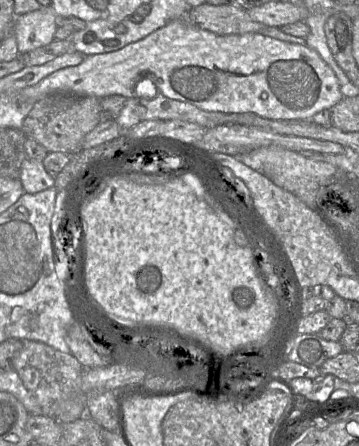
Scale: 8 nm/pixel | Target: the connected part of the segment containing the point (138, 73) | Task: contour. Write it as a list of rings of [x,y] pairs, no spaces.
[[[172,20],[164,27],[152,32],[147,37],[126,45],[125,47],[110,53],[88,55],[84,58],[82,63],[77,66],[70,66],[42,79],[39,83],[19,90],[16,95],[16,100],[19,103],[34,104],[40,99],[51,94],[73,94],[76,96],[91,96],[99,99],[105,98],[110,95],[120,95],[125,98],[135,98],[135,86],[137,82],[143,78],[148,77],[156,84],[157,91],[174,100],[190,103],[204,111],[209,112],[223,112],[223,113],[255,113],[261,117],[273,120],[310,120],[313,115],[324,110],[331,109],[334,105],[343,99],[340,91],[339,81],[328,66],[328,64],[320,57],[320,55],[307,45],[294,44],[281,41],[261,33],[245,33],[245,34],[232,34],[232,35],[217,35],[207,30],[203,30],[185,20]]]

